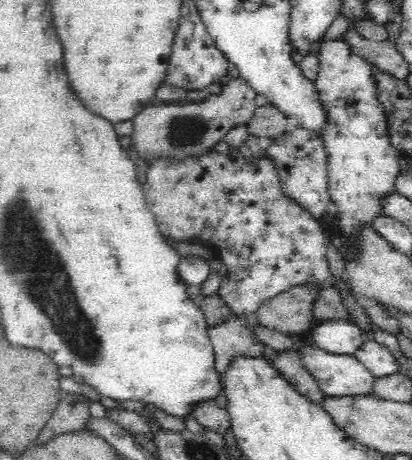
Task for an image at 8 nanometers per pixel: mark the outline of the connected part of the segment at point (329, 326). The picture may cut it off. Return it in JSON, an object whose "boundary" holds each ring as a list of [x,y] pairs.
{"boundary":[[[342,319],[315,323],[311,333],[313,345],[327,353],[337,355],[353,356],[357,349],[366,342],[363,331],[357,325]]]}

